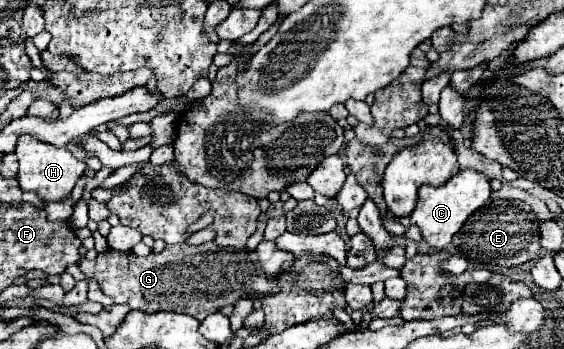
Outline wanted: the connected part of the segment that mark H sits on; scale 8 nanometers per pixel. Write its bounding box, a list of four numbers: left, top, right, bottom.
[16,135,84,201]

